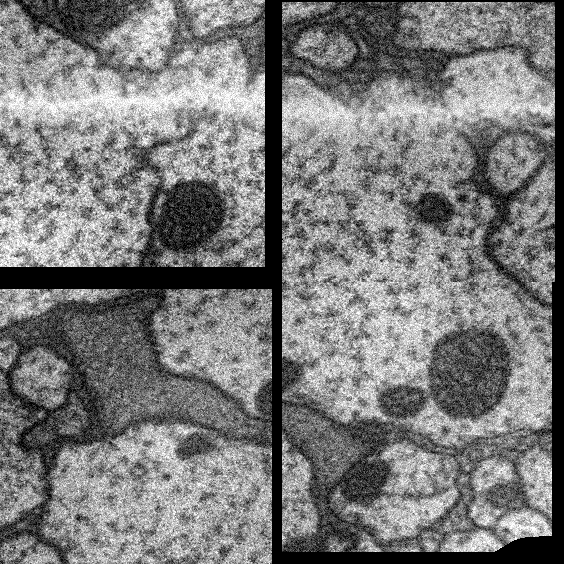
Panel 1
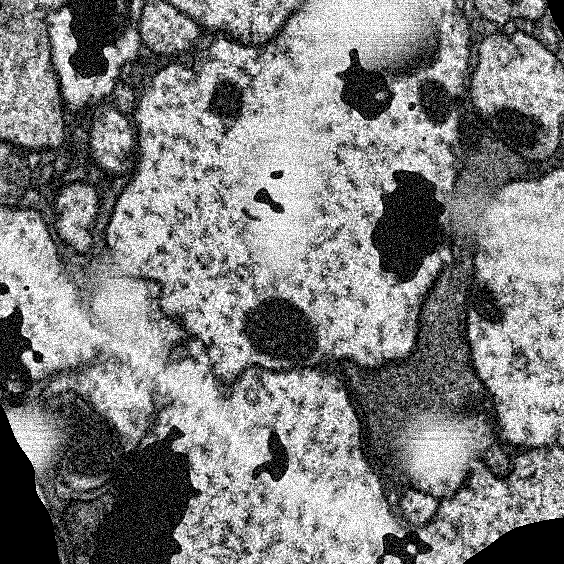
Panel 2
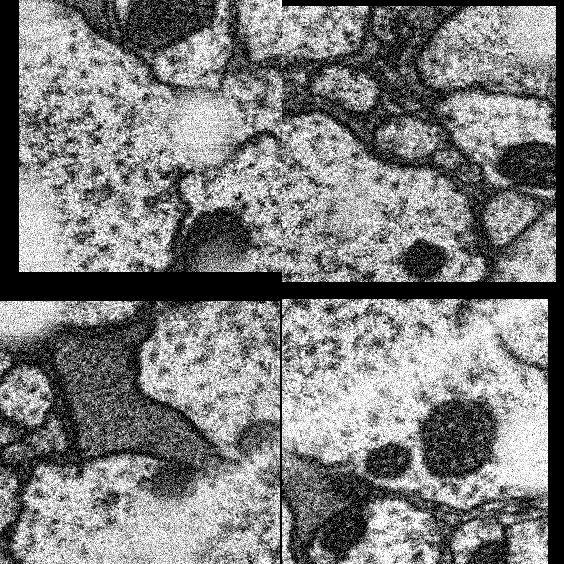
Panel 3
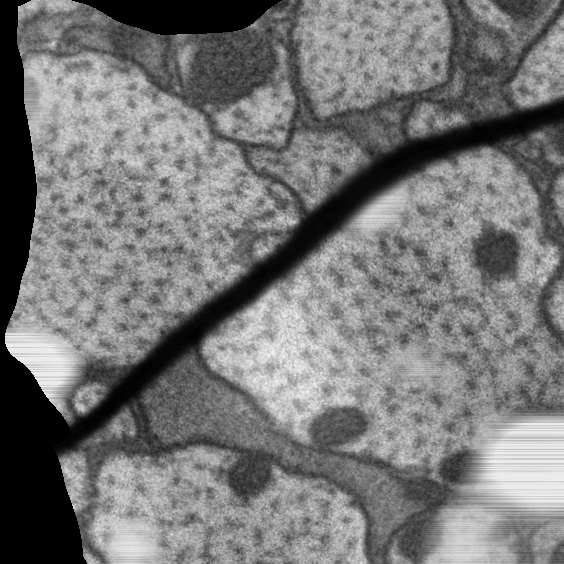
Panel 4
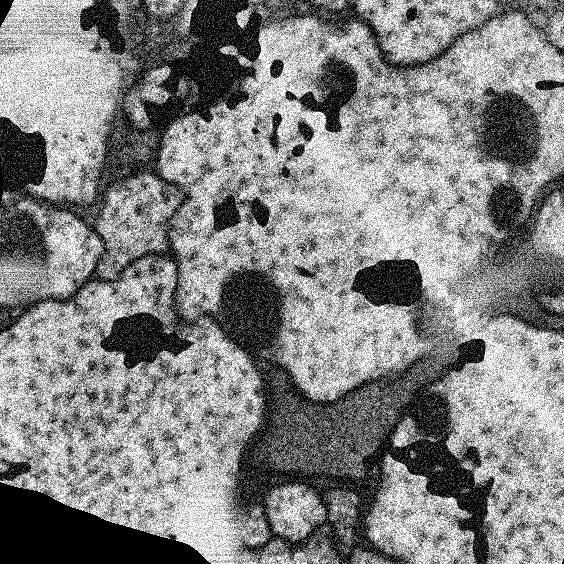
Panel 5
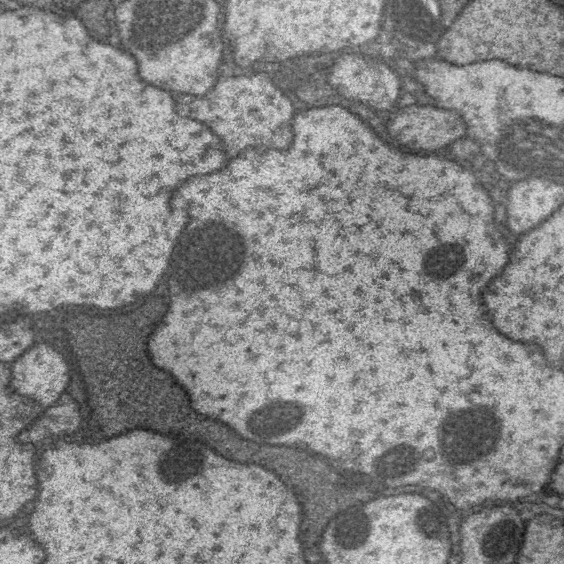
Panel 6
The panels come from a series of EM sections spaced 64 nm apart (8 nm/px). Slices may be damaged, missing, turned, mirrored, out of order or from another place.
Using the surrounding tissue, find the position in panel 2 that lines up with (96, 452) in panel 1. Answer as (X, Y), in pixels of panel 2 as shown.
(504, 404)

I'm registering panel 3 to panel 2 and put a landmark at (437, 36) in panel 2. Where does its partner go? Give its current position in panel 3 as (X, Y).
(451, 475)

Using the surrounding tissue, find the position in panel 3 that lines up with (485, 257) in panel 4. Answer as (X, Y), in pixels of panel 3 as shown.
(412, 267)

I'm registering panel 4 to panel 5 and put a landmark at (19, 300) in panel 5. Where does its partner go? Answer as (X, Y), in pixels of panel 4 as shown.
(191, 87)

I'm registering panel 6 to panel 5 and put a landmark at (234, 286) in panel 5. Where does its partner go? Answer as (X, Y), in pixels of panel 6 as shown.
(222, 228)

